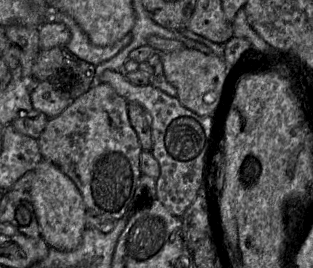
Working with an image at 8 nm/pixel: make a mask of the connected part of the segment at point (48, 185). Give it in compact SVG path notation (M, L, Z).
M42 159L34 170L34 179L30 187L34 212L39 223L41 237L48 244L60 251L76 249L82 240L86 227L86 205L75 183L52 162Z

